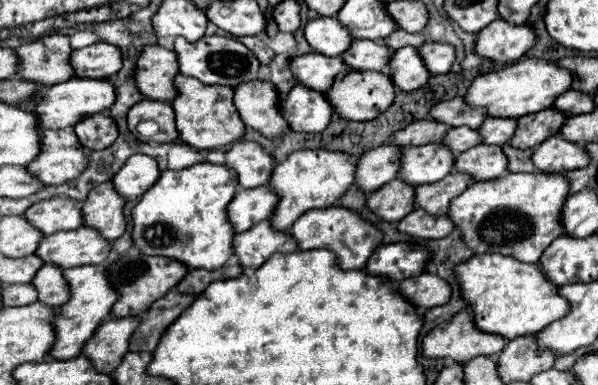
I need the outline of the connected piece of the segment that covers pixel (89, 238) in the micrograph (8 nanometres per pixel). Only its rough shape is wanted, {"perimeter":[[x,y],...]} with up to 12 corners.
{"perimeter":[[92,228],[46,236],[36,254],[60,268],[102,264],[112,250]]}

